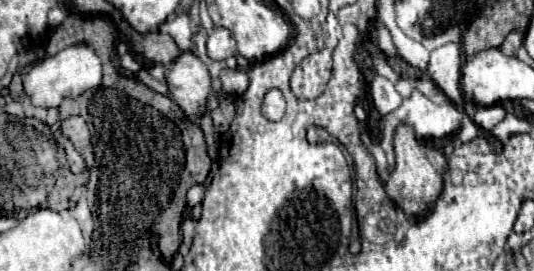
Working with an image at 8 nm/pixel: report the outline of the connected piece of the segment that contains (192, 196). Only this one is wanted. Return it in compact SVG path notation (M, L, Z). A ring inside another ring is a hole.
M193 185L189 191L187 191L187 203L189 207L195 207L203 201L203 193L205 193L205 187L203 185Z

